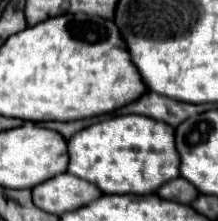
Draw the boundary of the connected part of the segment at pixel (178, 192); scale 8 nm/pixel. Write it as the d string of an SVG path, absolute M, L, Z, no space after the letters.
M177 177L177 179L169 181L169 183L165 183L165 185L157 191L157 195L163 197L163 199L169 199L169 201L177 201L177 203L189 205L193 199L199 197L199 191L197 191L187 179Z

